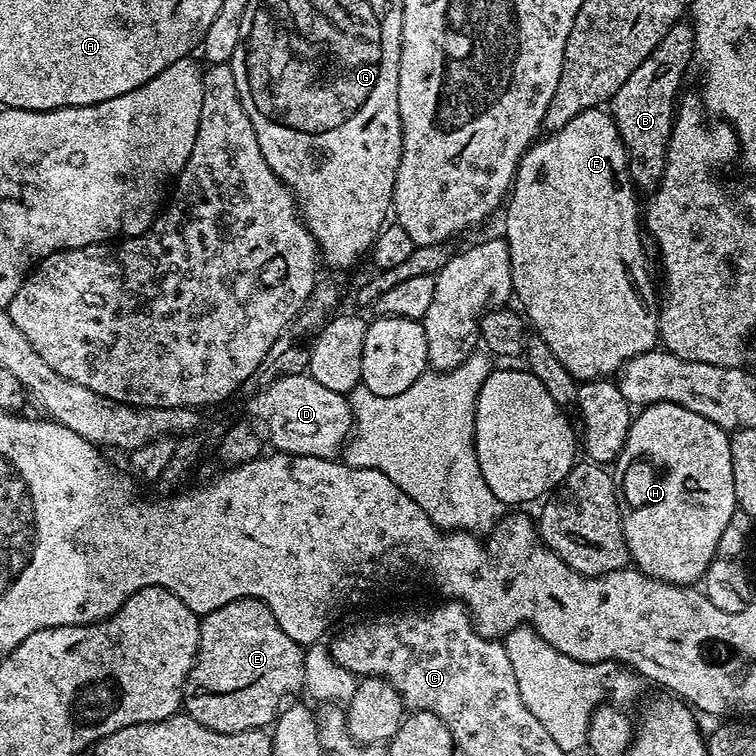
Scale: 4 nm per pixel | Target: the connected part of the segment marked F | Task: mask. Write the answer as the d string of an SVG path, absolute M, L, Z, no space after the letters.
M598 107L570 118L570 122L563 126L562 130L545 135L539 142L533 143L520 160L520 166L516 169L514 187L506 200L508 217L504 220L502 236L508 241L510 250L512 291L515 299L517 301L520 299L521 306L528 311L526 320L531 327L532 324L536 327L533 328L535 335L544 339L546 346L554 350L554 358L558 358L558 362L562 362L562 366L566 366L566 370L578 382L611 377L619 373L620 369L629 364L635 356L653 351L658 344L660 335L658 292L657 289L656 292L652 289L652 280L648 277L648 264L644 261L644 244L640 241L642 216L641 213L640 216L636 213L636 198L638 198L638 192L633 187L631 176L628 173L627 151L624 149L623 140L619 136L611 115L603 107Z

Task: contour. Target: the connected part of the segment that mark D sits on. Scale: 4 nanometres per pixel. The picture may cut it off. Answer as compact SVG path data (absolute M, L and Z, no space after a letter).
M277 375L273 382L246 400L248 412L264 424L268 440L275 451L286 452L289 456L313 456L335 460L345 451L353 427L352 406L349 397L343 392L326 390L322 382L313 376Z

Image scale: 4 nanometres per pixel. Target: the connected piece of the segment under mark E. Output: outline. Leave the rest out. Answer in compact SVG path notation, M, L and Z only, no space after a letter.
M248 597L246 599L236 599L234 602L227 603L226 606L218 610L210 611L200 619L199 628L199 648L196 651L195 662L192 664L192 670L187 676L187 682L184 683L184 698L182 706L185 715L194 718L199 725L206 726L210 730L218 730L219 733L240 733L248 729L269 727L275 723L276 717L280 715L283 708L290 699L293 699L298 692L305 689L305 649L303 645L294 642L292 638L279 626L277 619L274 618L273 611L270 610L267 603L260 599Z

